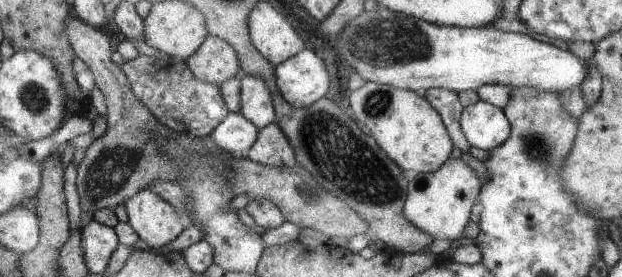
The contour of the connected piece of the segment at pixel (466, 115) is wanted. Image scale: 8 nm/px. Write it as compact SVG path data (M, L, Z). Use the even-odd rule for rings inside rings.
M480 99L463 107L459 122L469 145L478 149L499 146L511 131L510 121L503 110Z

